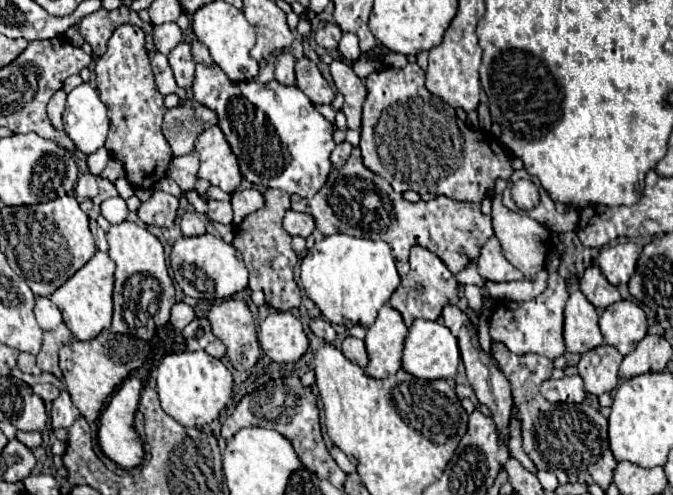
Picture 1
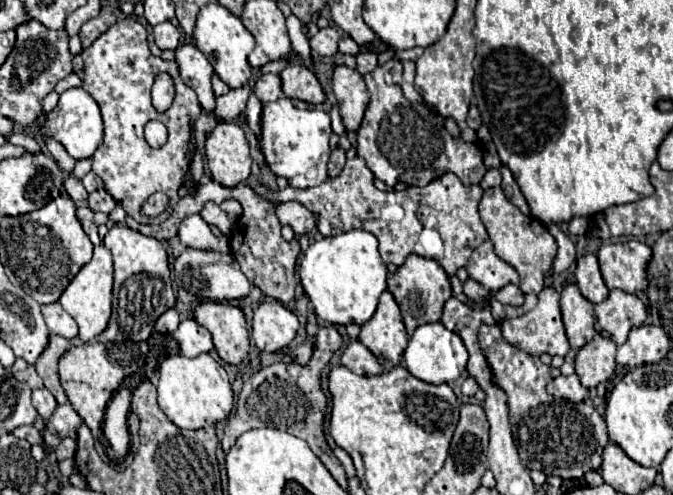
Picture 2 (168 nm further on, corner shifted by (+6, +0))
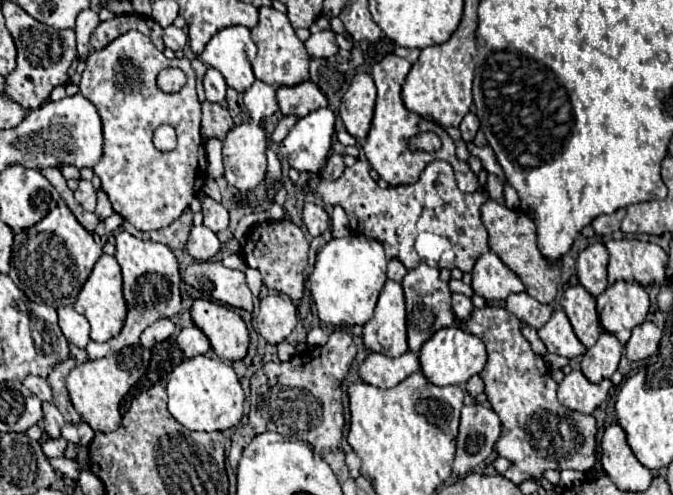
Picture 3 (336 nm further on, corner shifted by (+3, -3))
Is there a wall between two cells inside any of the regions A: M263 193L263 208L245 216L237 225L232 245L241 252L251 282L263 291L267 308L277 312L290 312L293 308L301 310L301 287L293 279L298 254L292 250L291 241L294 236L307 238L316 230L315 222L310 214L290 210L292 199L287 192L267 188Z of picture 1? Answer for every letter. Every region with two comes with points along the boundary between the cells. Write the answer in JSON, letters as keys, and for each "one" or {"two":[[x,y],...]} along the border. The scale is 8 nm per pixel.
{"A":{"two":[[289,210],[284,214],[281,225],[291,237]]}}

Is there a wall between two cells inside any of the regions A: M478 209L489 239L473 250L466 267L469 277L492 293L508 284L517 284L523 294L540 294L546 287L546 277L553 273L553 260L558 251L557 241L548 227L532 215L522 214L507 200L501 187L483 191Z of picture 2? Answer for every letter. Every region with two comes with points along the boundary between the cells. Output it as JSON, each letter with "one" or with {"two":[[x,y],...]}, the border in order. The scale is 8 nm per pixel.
{"A":{"two":[[489,238],[494,251],[518,275],[518,285]]}}

